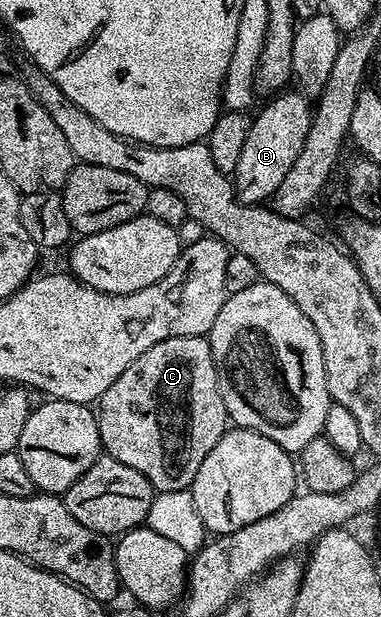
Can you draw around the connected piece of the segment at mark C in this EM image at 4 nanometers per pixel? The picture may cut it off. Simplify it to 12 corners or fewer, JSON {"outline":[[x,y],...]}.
{"outline":[[209,340],[148,347],[98,398],[109,456],[189,489],[228,428]]}

